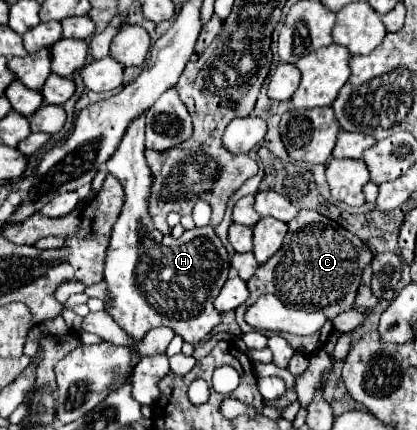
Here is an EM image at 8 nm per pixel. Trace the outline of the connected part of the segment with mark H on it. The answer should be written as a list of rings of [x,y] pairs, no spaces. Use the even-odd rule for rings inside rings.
[[[144,119],[130,123],[130,131],[126,131],[118,151],[112,155],[110,163],[106,163],[106,171],[114,175],[126,191],[126,203],[114,225],[110,247],[106,251],[104,281],[110,291],[108,313],[132,337],[142,337],[146,331],[162,325],[170,327],[186,343],[198,345],[216,325],[222,323],[222,315],[212,303],[228,279],[230,263],[226,247],[210,225],[184,231],[180,239],[162,235],[154,227],[148,211],[152,171],[144,157]]]

